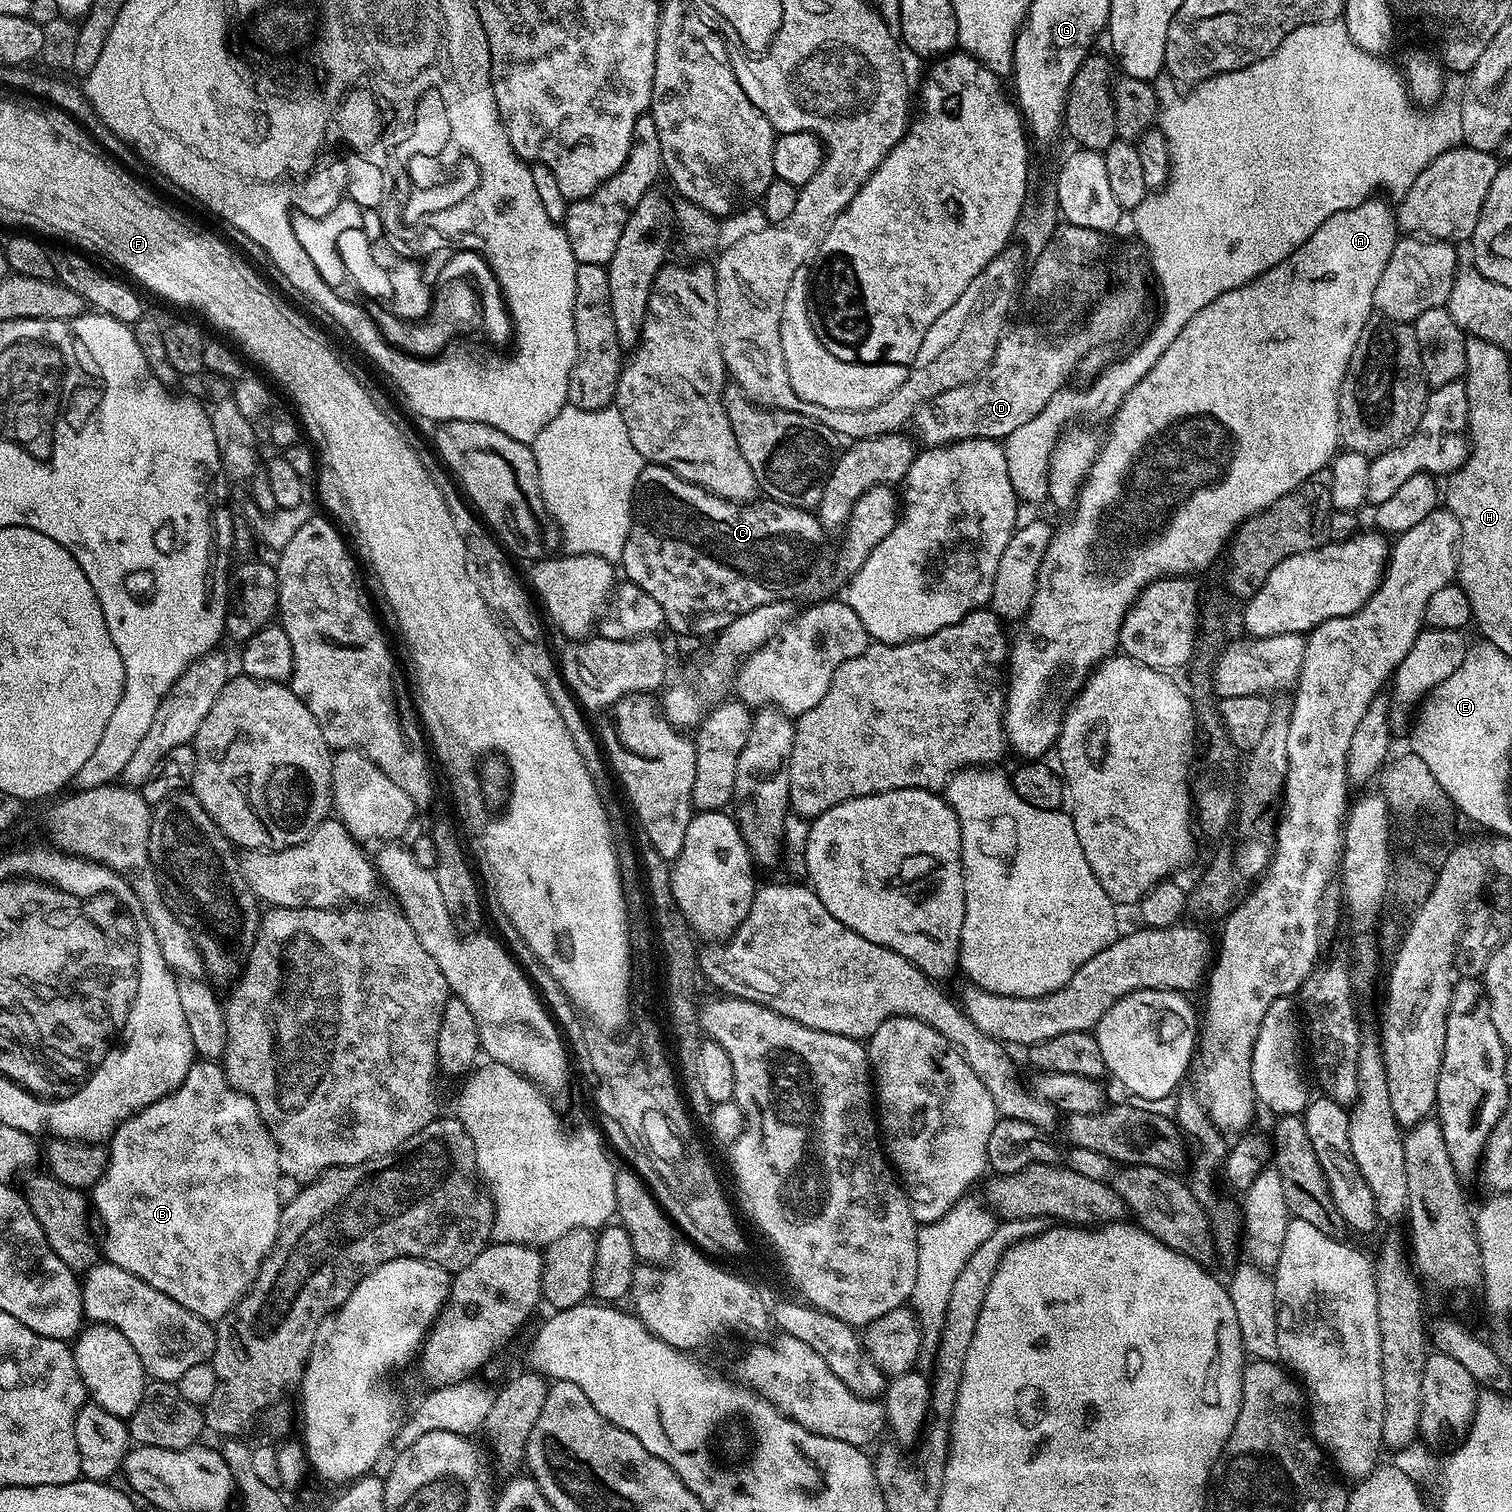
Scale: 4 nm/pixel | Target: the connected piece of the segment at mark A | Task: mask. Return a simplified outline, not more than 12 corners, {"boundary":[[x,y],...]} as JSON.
{"boundary":[[1377,198],[1126,394],[1010,648],[1044,758],[1141,592],[1341,447]]}

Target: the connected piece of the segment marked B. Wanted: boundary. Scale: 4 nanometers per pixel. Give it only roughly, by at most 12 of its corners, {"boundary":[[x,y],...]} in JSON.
{"boundary":[[200,1058],[118,1125],[103,1259],[204,1321],[276,1241],[280,1151]]}

